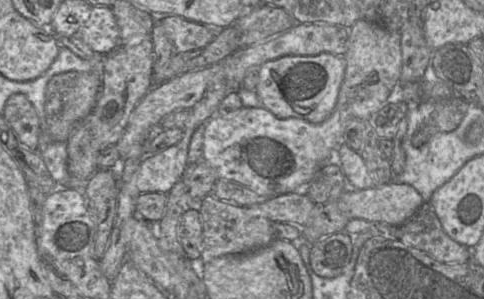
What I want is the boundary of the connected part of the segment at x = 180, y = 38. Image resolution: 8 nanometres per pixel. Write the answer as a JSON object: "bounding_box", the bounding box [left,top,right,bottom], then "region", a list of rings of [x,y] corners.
{"bounding_box":[155,16,216,52],"region":[[[155,16],[172,42],[176,52],[187,52],[202,49],[216,36],[208,26],[187,20],[180,16]]]}

